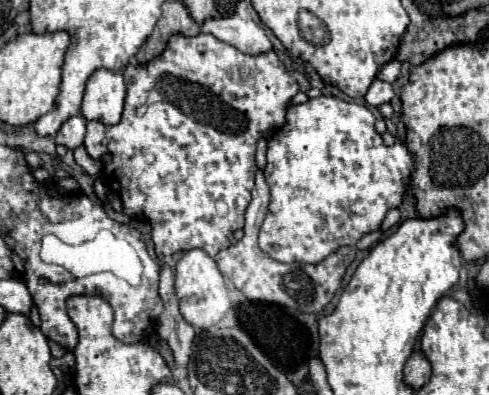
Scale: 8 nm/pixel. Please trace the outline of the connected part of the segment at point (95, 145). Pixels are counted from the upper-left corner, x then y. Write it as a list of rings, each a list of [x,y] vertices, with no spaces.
[[[92,120],[88,122],[88,132],[86,132],[86,140],[84,140],[84,146],[90,154],[90,158],[94,160],[100,160],[106,152],[106,142],[104,142],[104,124],[98,122],[98,120]]]

